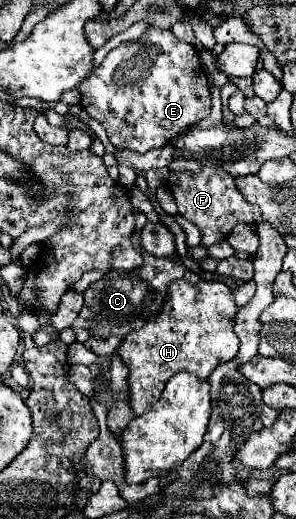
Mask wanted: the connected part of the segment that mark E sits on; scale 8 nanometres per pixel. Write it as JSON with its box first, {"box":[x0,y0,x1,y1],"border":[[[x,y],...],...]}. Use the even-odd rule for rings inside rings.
{"box":[78,27,212,153],"border":[[[152,27],[138,41],[118,45],[78,89],[82,107],[104,125],[112,145],[136,153],[168,145],[208,117],[212,109],[210,83],[198,51],[190,43],[176,39],[168,29]]]}

